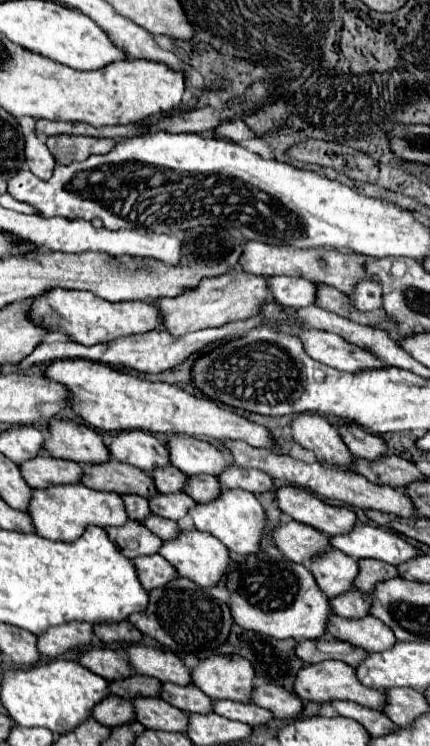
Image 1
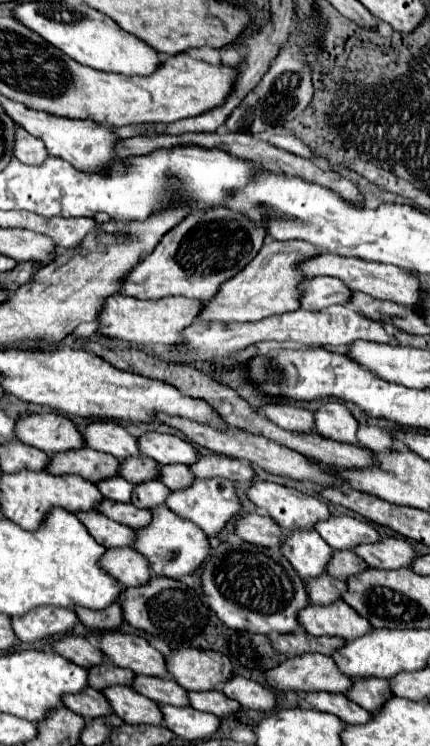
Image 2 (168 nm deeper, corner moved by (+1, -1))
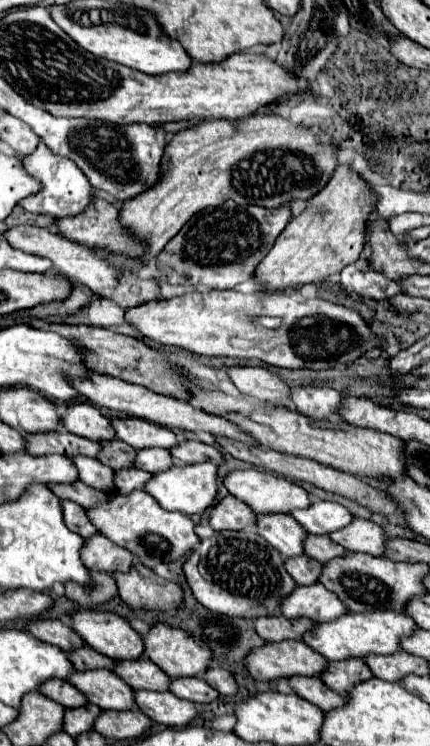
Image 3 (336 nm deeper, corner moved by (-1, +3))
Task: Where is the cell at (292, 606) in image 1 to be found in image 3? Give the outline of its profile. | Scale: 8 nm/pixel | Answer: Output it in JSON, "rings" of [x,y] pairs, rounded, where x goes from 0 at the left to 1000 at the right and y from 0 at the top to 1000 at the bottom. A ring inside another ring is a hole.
{"rings":[[[507,712],[488,723],[470,723],[465,731],[442,741],[428,768],[451,800],[488,819],[526,827],[567,827],[567,830],[600,830],[600,827],[633,827],[651,822],[656,803],[665,803],[684,790],[688,782],[660,760],[660,749],[609,717],[595,712]]]}

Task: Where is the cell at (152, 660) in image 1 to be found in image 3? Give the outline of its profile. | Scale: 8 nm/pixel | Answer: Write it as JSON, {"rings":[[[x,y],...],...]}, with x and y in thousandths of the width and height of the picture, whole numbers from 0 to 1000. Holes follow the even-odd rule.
{"rings":[[[191,816],[172,822],[167,830],[177,849],[237,878],[274,886],[316,886],[335,881],[330,854],[270,822]]]}

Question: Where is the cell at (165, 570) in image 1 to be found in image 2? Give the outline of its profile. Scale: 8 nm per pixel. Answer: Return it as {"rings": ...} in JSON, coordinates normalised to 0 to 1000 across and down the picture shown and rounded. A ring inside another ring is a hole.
{"rings":[[[302,733],[247,736],[228,755],[256,773],[284,782],[284,787],[326,787],[349,776],[344,752]]]}

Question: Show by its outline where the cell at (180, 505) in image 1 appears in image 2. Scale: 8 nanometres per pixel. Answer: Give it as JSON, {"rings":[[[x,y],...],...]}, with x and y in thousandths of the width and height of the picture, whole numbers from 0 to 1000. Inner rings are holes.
{"rings":[[[367,642],[321,647],[312,650],[312,658],[307,658],[307,677],[330,680],[330,682],[353,682],[363,677],[377,677],[391,661],[395,655],[381,653],[381,647],[372,647]]]}

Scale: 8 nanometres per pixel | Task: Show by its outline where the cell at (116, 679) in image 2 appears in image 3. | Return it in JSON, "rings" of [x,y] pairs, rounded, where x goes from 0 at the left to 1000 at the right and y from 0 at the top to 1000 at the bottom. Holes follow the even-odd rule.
{"rings":[[[205,865],[186,867],[181,873],[158,875],[158,881],[163,881],[163,886],[167,886],[167,891],[172,891],[177,899],[214,899],[214,897],[256,897],[260,899],[270,894],[265,883],[256,883],[256,881],[219,873]]]}

